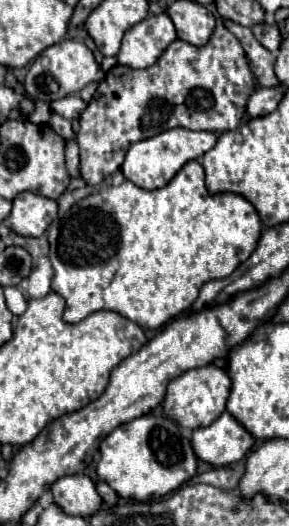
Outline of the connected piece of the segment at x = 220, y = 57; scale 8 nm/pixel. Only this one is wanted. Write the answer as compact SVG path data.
M223 24L215 26L205 46L175 40L151 68L133 70L117 64L105 74L93 100L79 116L79 174L89 186L103 182L103 178L121 168L125 152L133 142L169 128L235 130L241 126L245 104L253 90L255 78L247 66L243 48Z

